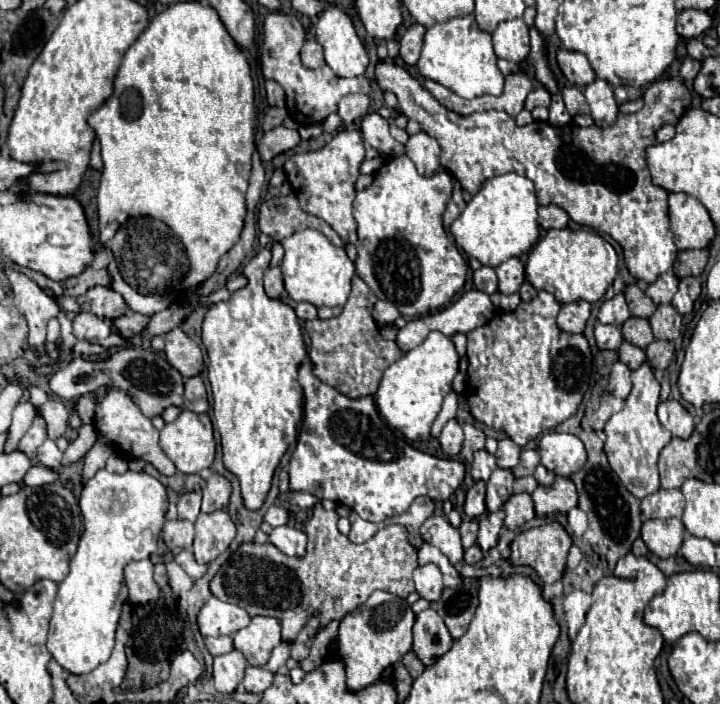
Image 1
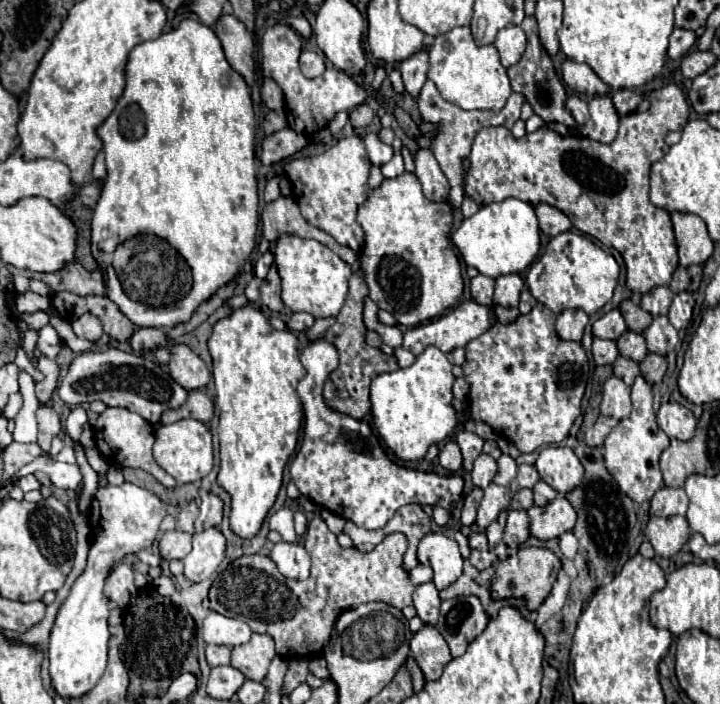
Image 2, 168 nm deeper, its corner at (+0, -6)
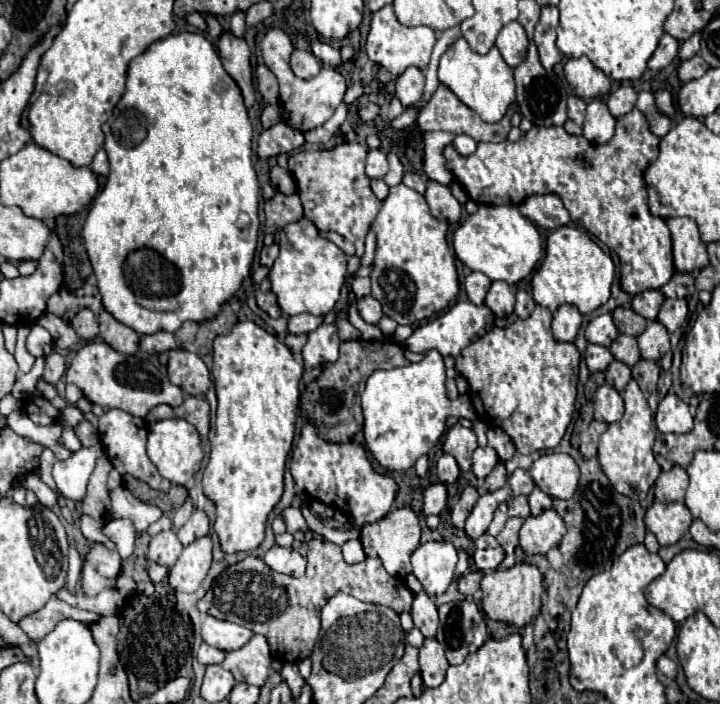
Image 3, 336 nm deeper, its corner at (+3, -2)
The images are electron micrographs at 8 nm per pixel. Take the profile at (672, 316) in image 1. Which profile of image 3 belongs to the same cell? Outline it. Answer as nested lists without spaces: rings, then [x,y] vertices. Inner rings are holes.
[[[648,321],[648,327],[644,333],[638,337],[640,353],[644,359],[654,359],[658,361],[668,349],[670,349],[670,333],[660,325],[660,321]]]

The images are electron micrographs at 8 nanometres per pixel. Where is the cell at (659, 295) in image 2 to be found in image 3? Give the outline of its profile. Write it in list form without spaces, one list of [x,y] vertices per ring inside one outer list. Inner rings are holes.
[[[648,289],[648,291],[644,291],[644,293],[634,295],[634,299],[632,299],[632,309],[634,309],[638,315],[646,317],[646,319],[656,319],[656,315],[658,315],[660,305],[664,303],[664,299],[666,299],[666,297],[664,297],[660,291]]]

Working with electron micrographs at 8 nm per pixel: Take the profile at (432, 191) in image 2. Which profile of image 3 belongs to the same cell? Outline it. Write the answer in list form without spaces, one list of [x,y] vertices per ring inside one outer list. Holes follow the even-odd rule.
[[[426,179],[426,203],[430,207],[430,213],[438,219],[446,219],[448,223],[456,223],[462,215],[462,207],[452,195],[448,185],[442,185],[434,179]]]

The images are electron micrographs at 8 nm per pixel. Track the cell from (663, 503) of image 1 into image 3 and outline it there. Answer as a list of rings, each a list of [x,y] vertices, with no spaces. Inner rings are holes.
[[[672,467],[666,473],[660,473],[656,485],[654,485],[654,495],[660,503],[680,503],[684,501],[688,487],[688,475],[682,467]]]

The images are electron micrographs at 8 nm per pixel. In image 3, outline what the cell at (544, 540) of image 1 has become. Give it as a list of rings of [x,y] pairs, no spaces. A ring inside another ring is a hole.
[[[526,561],[516,563],[506,571],[488,571],[482,577],[482,609],[490,619],[508,621],[516,627],[524,627],[530,623],[540,611],[540,597],[544,593],[544,577],[536,565]]]

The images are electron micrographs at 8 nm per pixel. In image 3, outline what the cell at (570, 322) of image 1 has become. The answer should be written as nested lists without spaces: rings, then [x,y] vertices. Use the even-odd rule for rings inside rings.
[[[562,305],[554,311],[552,333],[558,341],[574,341],[582,325],[582,313],[574,305]]]

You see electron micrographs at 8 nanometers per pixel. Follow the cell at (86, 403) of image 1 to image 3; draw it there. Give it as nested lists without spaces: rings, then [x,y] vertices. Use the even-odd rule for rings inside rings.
[[[70,545],[70,567],[68,567],[68,587],[74,589],[76,583],[80,581],[80,569],[82,569],[82,557],[78,555],[76,547]]]

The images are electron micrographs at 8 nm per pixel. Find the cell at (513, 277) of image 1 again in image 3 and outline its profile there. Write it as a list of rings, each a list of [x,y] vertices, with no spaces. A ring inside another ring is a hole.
[[[494,281],[488,289],[488,295],[486,295],[486,307],[492,309],[492,313],[496,317],[506,317],[512,313],[514,309],[514,287],[508,285],[506,281]]]

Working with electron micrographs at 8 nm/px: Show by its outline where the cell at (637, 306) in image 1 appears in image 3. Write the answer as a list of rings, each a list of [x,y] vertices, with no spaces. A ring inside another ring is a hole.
[[[616,307],[612,311],[612,317],[614,317],[614,323],[618,327],[618,331],[626,333],[626,335],[640,335],[644,329],[646,329],[646,319],[640,317],[636,311],[632,309],[626,309],[626,307]]]

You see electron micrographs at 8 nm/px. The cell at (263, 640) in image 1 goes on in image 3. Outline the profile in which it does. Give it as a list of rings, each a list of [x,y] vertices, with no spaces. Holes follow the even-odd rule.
[[[252,635],[252,639],[244,647],[226,653],[222,667],[228,669],[236,677],[236,681],[262,687],[266,683],[266,677],[270,675],[270,663],[272,657],[266,637]]]

